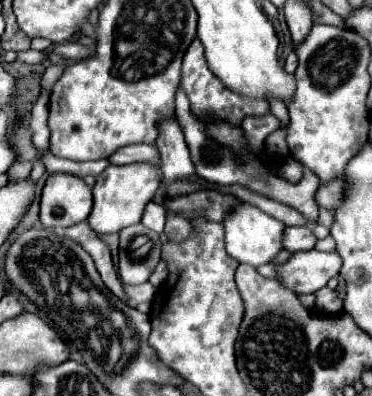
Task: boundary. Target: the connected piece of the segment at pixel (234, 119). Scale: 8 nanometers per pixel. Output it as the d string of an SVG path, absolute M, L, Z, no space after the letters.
M196 38L188 52L184 54L184 62L182 62L182 80L180 80L180 88L186 92L188 100L190 100L190 106L192 106L192 114L194 116L204 116L206 112L214 112L216 116L220 116L222 120L228 120L230 124L238 126L242 122L244 116L260 116L260 114L266 114L268 112L268 102L262 102L262 100L248 100L236 92L230 92L222 86L222 82L210 72L208 64L206 64L206 58L204 58L204 46L202 42Z

